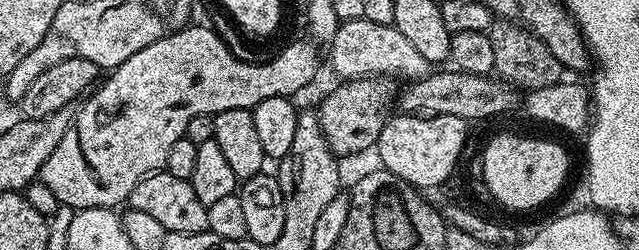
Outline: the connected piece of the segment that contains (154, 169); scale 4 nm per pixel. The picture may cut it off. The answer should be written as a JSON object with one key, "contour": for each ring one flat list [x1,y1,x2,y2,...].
{"contour":[[192,25,173,29,165,33,163,38,154,40,154,44,146,44,142,52,134,52,130,60,118,64,83,99,84,107,75,111,71,126,62,140,58,140,58,148,50,152,38,175,39,181,54,192,59,205,71,206,73,211,78,211,116,208,119,202,127,203,138,180,164,170,166,155,170,153,172,145,184,137,186,124,190,124,194,116,215,116,230,108,251,110,262,100,270,100,270,96,292,98,303,86,310,85,320,70,319,60,304,42,290,43,277,58,269,62,248,63,236,58,235,52,210,27]]}

